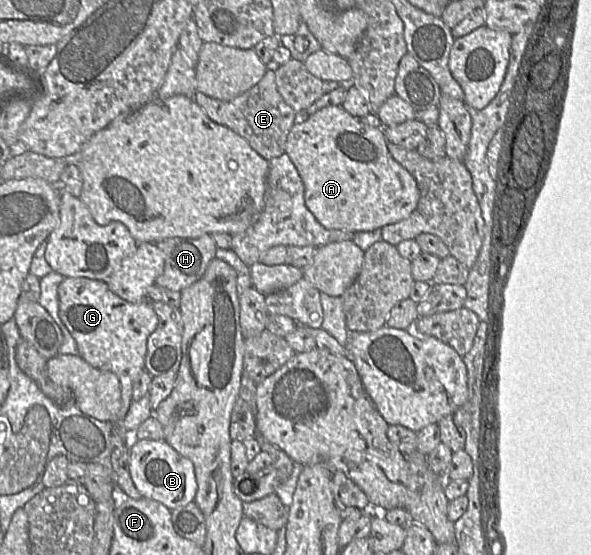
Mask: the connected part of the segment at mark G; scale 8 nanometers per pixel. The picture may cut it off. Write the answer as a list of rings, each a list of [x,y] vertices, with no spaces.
[[[65,278],[58,288],[59,316],[75,339],[79,353],[92,367],[115,373],[121,384],[122,406],[116,423],[113,423],[112,445],[127,446],[135,441],[134,432],[126,432],[122,421],[133,403],[133,385],[145,370],[145,356],[149,336],[158,326],[158,316],[148,300],[130,303],[115,293],[102,280]]]

